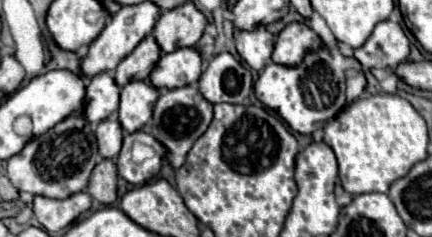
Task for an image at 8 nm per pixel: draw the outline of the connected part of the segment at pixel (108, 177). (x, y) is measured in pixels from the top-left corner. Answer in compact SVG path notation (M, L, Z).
M102 159L92 171L86 191L98 203L112 205L116 201L116 181L118 181L118 171L116 171L114 161L112 159Z

